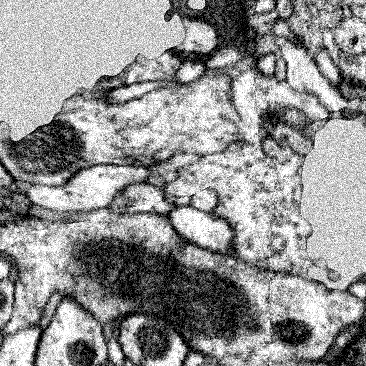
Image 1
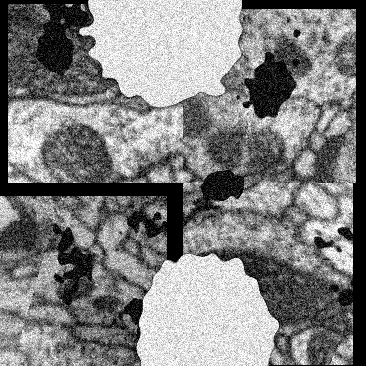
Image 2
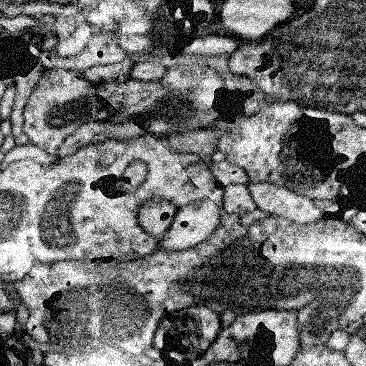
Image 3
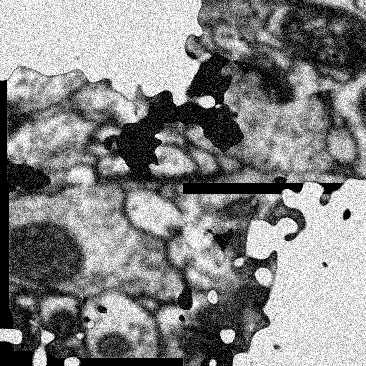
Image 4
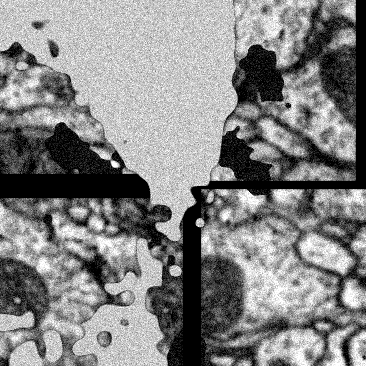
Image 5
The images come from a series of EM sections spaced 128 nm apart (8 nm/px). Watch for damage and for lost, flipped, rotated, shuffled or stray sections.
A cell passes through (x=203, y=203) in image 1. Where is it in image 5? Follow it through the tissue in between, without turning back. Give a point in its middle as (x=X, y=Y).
(x=361, y=293)

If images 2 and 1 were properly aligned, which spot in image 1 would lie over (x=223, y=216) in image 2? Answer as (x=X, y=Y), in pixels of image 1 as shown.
(x=44, y=210)

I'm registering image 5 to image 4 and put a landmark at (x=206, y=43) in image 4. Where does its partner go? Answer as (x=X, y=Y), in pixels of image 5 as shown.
(x=33, y=235)

